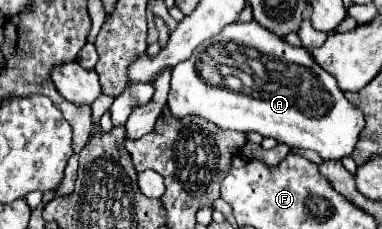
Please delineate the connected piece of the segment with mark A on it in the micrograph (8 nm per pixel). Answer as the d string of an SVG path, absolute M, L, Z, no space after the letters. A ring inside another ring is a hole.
M255 20L233 22L225 26L215 38L199 44L187 60L179 62L173 68L167 108L173 118L181 120L189 114L201 116L221 130L257 132L261 136L275 138L277 142L291 148L313 150L323 160L341 160L345 156L351 156L365 126L361 108L345 98L345 94L337 86L337 80L323 68L319 68L319 64L313 62L311 54L307 54L303 46L289 46L283 38L259 26Z

